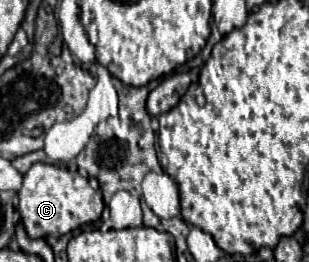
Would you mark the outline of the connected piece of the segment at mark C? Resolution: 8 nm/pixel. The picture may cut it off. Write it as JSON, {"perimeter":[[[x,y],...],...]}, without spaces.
{"perimeter":[[[42,162],[34,164],[24,174],[24,184],[18,192],[18,198],[20,198],[18,212],[30,238],[48,238],[48,236],[60,238],[88,222],[96,222],[104,210],[102,192],[94,190],[88,184],[88,178],[72,174],[54,164]]]}

